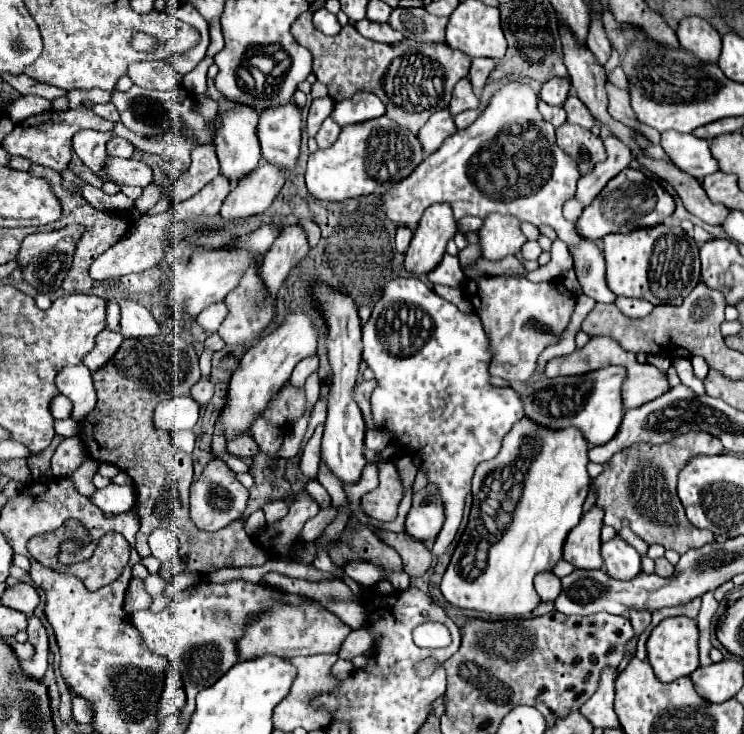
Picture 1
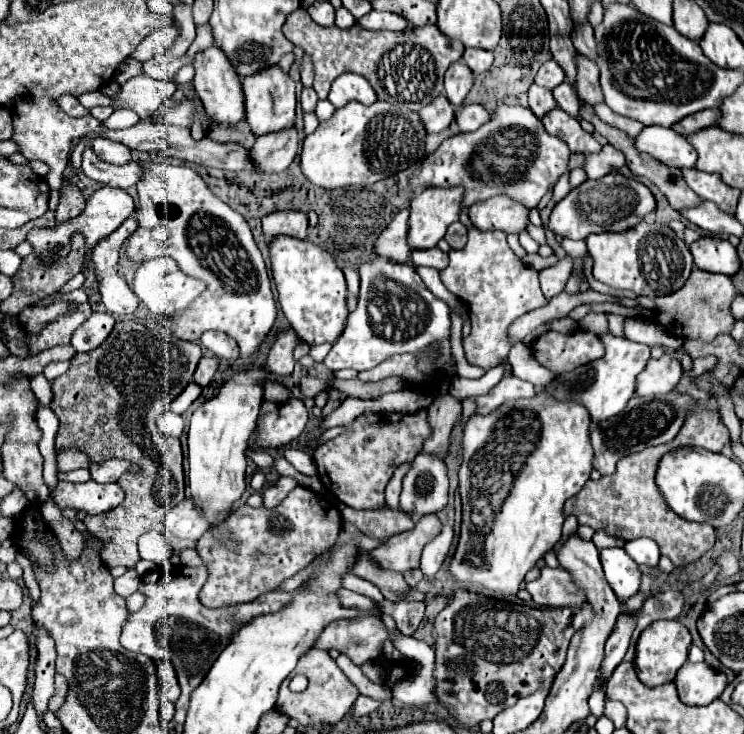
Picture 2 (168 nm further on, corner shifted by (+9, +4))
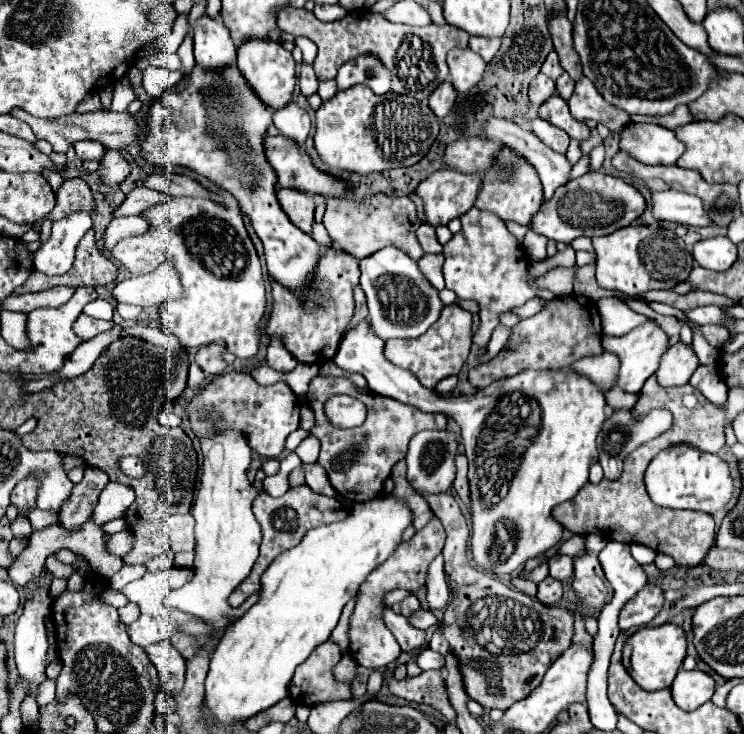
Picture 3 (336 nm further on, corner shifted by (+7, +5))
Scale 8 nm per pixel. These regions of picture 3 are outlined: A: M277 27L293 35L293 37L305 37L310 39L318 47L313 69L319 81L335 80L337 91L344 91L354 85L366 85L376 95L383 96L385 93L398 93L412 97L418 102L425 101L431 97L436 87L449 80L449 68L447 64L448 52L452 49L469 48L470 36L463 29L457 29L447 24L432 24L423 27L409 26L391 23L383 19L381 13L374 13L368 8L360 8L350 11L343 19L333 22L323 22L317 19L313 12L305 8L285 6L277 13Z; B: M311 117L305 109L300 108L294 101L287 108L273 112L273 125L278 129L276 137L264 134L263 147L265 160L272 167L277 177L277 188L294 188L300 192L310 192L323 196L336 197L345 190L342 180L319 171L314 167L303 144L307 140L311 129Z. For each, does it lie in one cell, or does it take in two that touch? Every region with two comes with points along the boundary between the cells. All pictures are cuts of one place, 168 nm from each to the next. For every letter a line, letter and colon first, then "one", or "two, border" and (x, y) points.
A: two, border (335, 79), (337, 71), (349, 59), (360, 55), (372, 55), (390, 73), (391, 91)
B: two, border (278, 134), (290, 139), (302, 146)

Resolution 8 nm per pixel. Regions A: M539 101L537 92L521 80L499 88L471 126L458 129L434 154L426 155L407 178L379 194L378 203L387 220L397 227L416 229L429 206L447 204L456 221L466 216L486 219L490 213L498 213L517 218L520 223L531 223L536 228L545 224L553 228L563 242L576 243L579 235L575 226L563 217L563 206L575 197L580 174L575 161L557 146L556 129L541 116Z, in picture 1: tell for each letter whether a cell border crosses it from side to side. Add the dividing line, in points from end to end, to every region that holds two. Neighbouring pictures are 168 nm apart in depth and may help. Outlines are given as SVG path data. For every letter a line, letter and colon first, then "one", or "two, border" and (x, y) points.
A: one

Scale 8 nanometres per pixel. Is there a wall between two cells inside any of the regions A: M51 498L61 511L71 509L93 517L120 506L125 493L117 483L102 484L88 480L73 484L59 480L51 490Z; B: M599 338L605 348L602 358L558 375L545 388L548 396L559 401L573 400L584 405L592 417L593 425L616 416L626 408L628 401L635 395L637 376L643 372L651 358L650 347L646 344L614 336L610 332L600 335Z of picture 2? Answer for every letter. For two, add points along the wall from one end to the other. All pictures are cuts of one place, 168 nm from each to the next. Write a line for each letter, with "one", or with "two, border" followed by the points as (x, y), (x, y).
A: one
B: one

